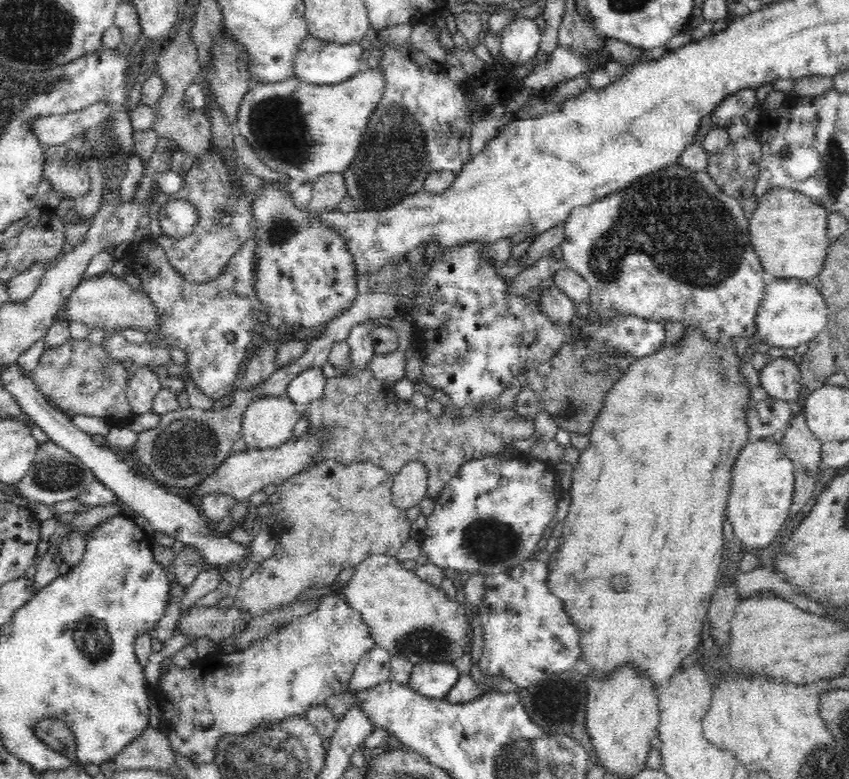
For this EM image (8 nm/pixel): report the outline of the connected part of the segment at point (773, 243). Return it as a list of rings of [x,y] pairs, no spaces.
[[[782,188],[767,191],[749,222],[750,241],[763,269],[776,279],[812,281],[824,268],[831,244],[827,216],[826,209],[801,193]]]

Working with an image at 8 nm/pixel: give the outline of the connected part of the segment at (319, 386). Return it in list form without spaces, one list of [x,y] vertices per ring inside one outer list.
[[[308,368],[290,381],[286,391],[287,397],[299,408],[304,408],[310,402],[322,398],[326,379],[321,368]]]

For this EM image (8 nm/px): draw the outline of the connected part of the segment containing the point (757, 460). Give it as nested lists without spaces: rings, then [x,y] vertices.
[[[772,438],[747,443],[739,452],[730,472],[730,494],[727,519],[733,526],[735,539],[747,548],[764,548],[772,542],[788,518],[793,503],[795,472],[793,462]]]

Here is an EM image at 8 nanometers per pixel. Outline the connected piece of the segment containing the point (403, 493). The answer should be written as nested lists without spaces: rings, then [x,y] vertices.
[[[414,460],[404,465],[393,476],[391,501],[394,506],[407,510],[427,496],[428,471],[423,462]]]

